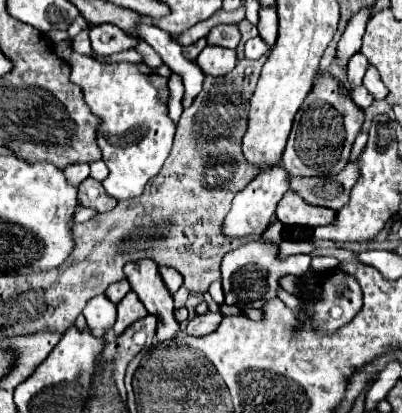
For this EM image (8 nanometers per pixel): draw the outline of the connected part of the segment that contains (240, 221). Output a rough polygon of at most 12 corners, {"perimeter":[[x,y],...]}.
{"perimeter":[[276,165],[242,189],[222,223],[226,237],[262,235],[288,191]]}

